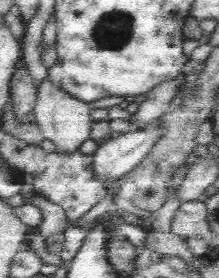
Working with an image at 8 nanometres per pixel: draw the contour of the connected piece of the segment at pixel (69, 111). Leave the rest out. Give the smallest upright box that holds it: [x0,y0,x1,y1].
[33,76,94,153]

